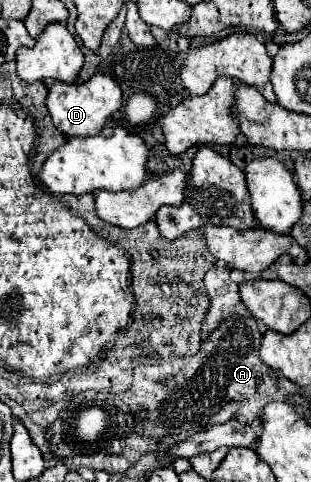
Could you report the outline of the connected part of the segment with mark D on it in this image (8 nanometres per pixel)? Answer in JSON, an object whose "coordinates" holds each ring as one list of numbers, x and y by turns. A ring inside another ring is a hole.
{"coordinates":[[94,75,86,83,62,83,56,81,48,93,48,111,52,115,52,123,66,137,94,137,106,125,106,121,122,107,122,89,118,83,106,75]]}

